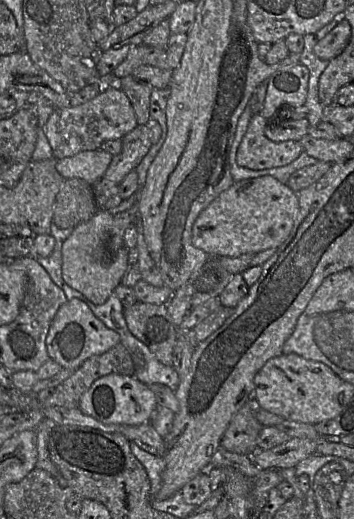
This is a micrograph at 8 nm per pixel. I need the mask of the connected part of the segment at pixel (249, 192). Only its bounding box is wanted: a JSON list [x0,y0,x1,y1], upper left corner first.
[192,176,299,257]

